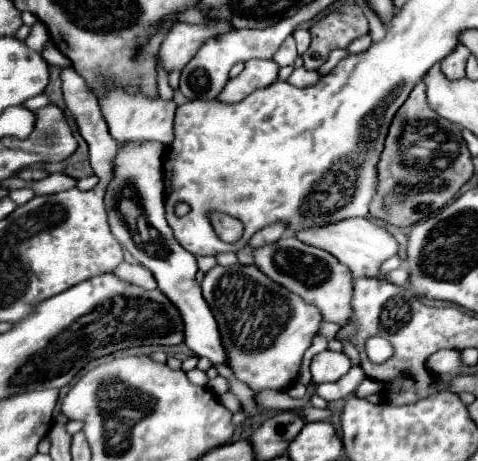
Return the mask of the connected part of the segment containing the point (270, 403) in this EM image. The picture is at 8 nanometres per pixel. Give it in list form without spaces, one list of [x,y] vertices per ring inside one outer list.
[[[315,384],[307,386],[307,394],[303,400],[293,400],[285,390],[281,390],[281,392],[259,392],[257,402],[267,410],[299,410],[301,406],[309,404],[311,390],[315,390]]]

